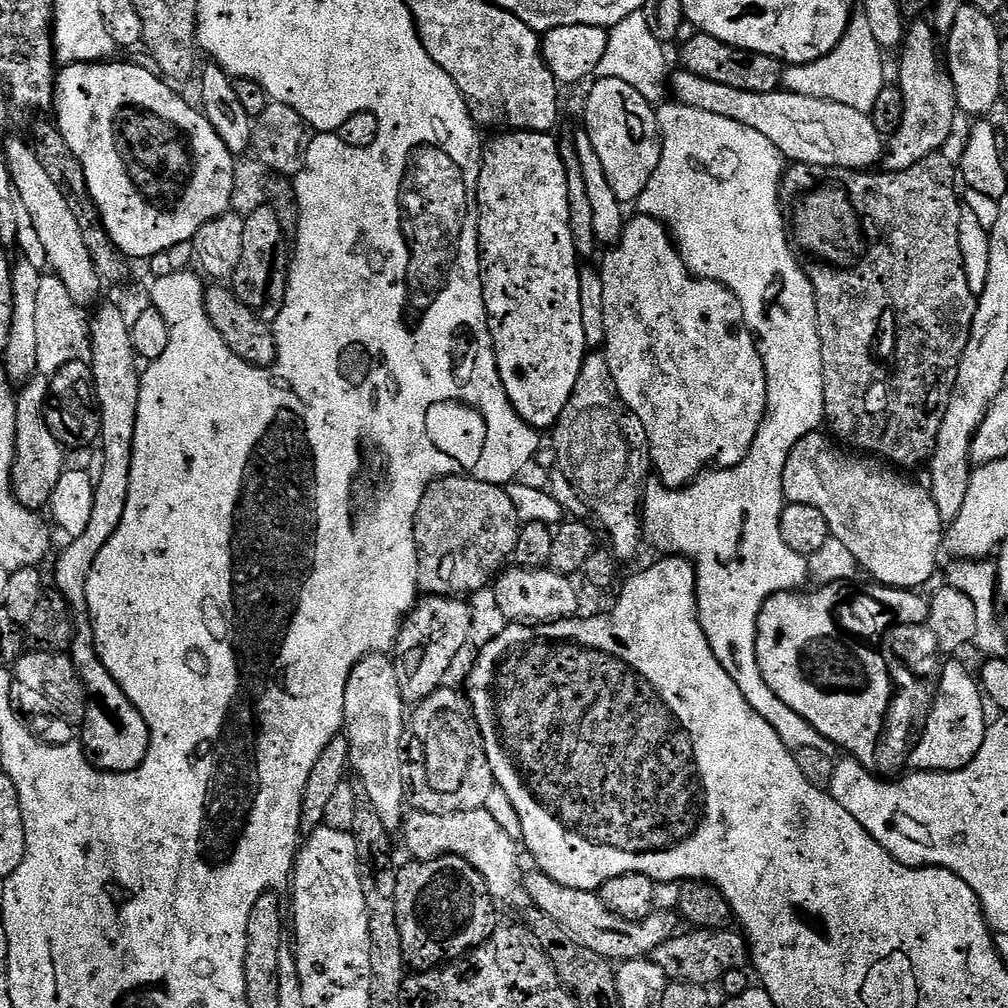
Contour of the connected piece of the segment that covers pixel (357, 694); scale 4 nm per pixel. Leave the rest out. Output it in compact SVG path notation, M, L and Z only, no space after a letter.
M372 653L352 668L346 686L344 719L351 771L360 775L359 783L366 786L368 803L382 818L382 826L388 832L399 833L406 815L402 778L402 762L406 759L406 705L398 687L395 661L387 653Z

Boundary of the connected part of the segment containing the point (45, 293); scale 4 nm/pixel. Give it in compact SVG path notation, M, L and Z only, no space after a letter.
M44 274L40 277L40 309L38 310L38 350L40 353L38 354L38 366L36 367L37 373L41 377L51 378L55 376L58 370L62 370L64 366L69 364L70 362L74 362L75 360L83 360L85 357L89 355L90 352L90 320L86 315L84 317L85 309L81 307L81 305L76 304L74 302L74 298L70 298L70 290L66 290L66 282L62 282L56 277L55 274Z

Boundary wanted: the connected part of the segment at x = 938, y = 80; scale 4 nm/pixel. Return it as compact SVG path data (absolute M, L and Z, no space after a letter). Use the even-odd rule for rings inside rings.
M924 18L907 25L900 58L900 80L898 86L904 99L902 126L890 137L886 144L886 155L882 164L889 172L910 170L918 162L937 155L940 148L952 136L952 127L958 117L956 91L952 75L948 72L948 61L942 51L942 40L937 29Z

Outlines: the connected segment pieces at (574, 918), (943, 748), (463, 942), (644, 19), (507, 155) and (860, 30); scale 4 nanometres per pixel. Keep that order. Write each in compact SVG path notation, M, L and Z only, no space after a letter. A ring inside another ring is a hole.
M532 870L522 880L522 888L530 899L531 907L542 910L542 914L550 914L578 946L586 946L586 950L594 950L602 958L613 962L643 960L651 957L658 946L677 935L677 917L672 912L653 911L644 920L627 920L618 918L614 910L606 910L606 902L596 892L574 890L570 886L562 886L562 882L554 882L544 872ZM676 919L676 920L675 920Z
M939 652L936 654L936 688L932 688L932 700L928 700L928 708L924 708L924 716L926 710L934 710L936 708L936 716L932 716L932 728L928 728L928 736L924 736L924 744L920 744L920 752L916 752L914 758L915 764L920 764L920 772L956 772L959 768L965 768L973 758L980 753L980 747L984 742L984 736L988 733L989 717L984 717L984 704L986 705L985 697L982 695L981 685L978 683L977 677L972 676L960 664L955 664L958 659L957 653L954 652Z
M439 856L433 860L412 860L396 873L394 902L398 914L398 934L402 934L402 950L405 965L416 970L439 968L468 955L479 944L485 944L495 934L497 901L488 893L484 876L457 856Z
M643 11L630 14L622 22L618 22L608 33L608 46L606 54L602 56L602 62L598 69L599 75L603 78L618 78L622 82L626 82L626 86L634 86L634 90L638 90L638 94L642 94L642 98L646 98L649 104L659 105L659 100L669 95L670 67L668 68L668 60L664 57L665 45L658 39L652 29L651 19Z
M508 130L493 136L496 137L482 148L480 181L476 191L476 207L480 209L480 271L484 274L484 301L508 400L529 426L551 430L556 427L562 410L566 410L570 394L574 394L584 358L590 351L586 326L582 324L582 264L570 230L566 170L555 135Z
M863 14L848 25L848 32L834 51L810 64L794 64L784 69L783 87L789 92L838 102L850 110L871 113L886 86L884 80L885 49L878 46L878 38L870 30L870 22Z

